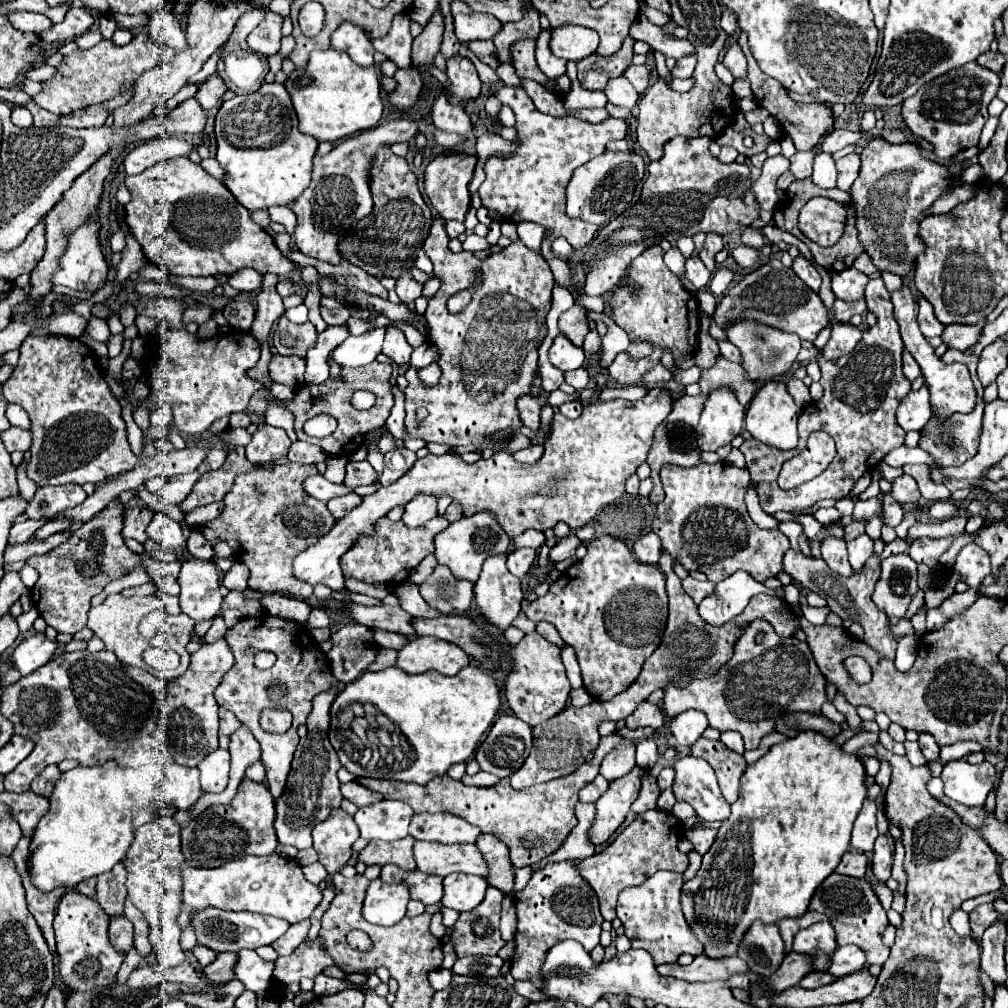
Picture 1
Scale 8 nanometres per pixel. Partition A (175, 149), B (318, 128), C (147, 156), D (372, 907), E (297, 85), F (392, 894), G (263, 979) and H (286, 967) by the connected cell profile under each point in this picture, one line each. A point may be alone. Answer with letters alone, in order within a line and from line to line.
A C
B E
D F
G
H

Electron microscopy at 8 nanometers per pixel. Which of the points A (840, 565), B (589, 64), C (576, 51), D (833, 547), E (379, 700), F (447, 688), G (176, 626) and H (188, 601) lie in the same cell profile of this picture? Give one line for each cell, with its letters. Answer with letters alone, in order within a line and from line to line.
A D
B
C
E F
G
H

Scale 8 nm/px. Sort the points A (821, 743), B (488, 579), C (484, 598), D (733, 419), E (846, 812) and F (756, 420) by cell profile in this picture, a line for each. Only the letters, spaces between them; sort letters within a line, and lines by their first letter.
A E
B C
D
F

